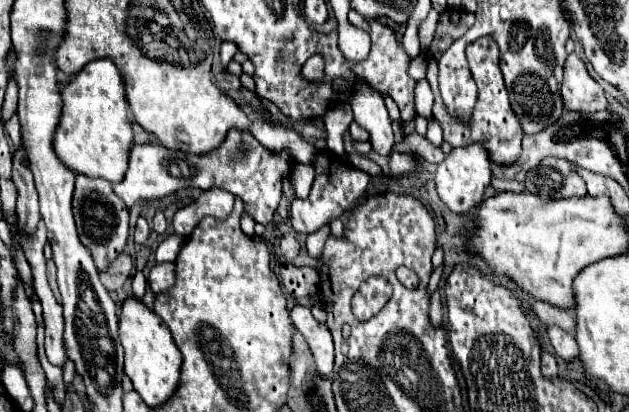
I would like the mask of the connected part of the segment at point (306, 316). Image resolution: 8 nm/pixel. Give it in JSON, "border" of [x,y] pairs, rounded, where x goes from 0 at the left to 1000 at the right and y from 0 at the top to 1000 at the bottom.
{"border":[[[469,740],[463,755],[466,789],[482,808],[485,828],[494,842],[494,857],[504,881],[504,900],[510,910],[523,910],[529,900],[529,823],[517,784],[507,784],[491,745]]]}

